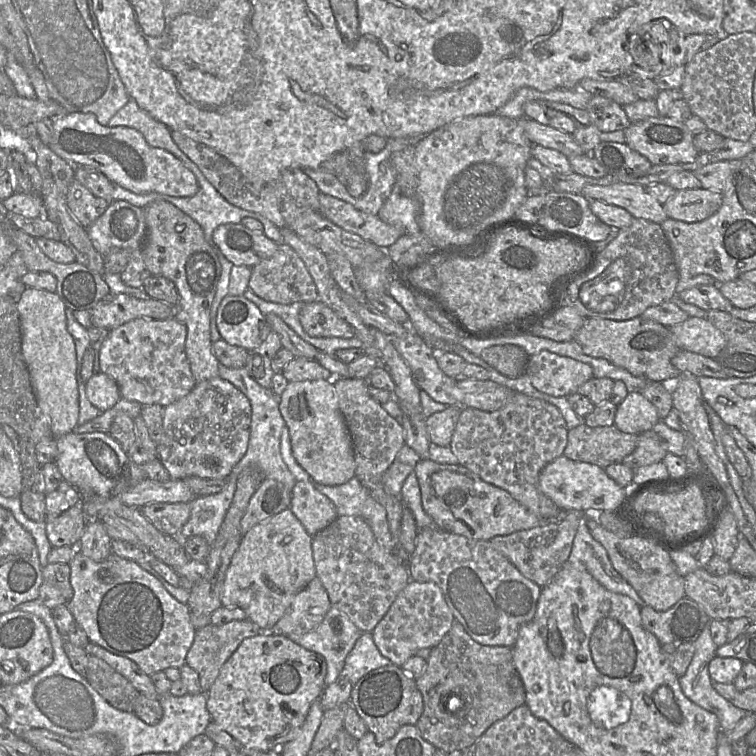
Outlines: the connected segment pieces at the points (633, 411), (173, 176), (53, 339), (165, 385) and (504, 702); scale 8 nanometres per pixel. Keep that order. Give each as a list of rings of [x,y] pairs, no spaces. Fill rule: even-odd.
[[[629,392],[617,405],[614,426],[624,433],[639,435],[660,421],[656,407],[641,392]]]
[[[64,113],[54,118],[53,136],[47,146],[72,165],[98,169],[113,184],[135,194],[191,197],[199,190],[195,175],[172,153],[150,146],[143,135],[133,128],[103,126],[91,113]]]
[[[28,288],[16,303],[21,326],[22,354],[37,404],[48,417],[53,437],[75,430],[79,417],[75,343],[67,330],[66,306],[56,293]]]
[[[175,317],[165,320],[138,318],[117,328],[109,330],[100,345],[99,364],[101,372],[112,377],[121,394],[121,398],[136,401],[142,406],[159,404],[166,407],[187,396],[196,386],[189,360],[186,354],[187,328]]]
[[[454,620],[439,644],[431,649],[425,669],[415,682],[423,697],[423,712],[416,727],[423,739],[449,755],[472,750],[480,736],[493,723],[525,704],[525,688],[513,662],[512,647],[481,645],[467,634],[457,620]],[[451,695],[465,695],[472,702],[472,708],[466,715],[455,716],[445,712],[443,698],[449,698]]]

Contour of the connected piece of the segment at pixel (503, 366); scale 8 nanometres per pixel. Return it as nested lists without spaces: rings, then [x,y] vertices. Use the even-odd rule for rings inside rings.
[[[501,344],[484,349],[480,358],[508,378],[526,374],[530,355],[521,347]]]

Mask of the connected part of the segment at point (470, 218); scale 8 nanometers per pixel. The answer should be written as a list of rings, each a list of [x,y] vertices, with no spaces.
[[[475,115],[456,118],[427,134],[416,145],[394,153],[392,165],[396,171],[397,187],[400,187],[404,193],[414,195],[420,204],[419,225],[421,232],[431,240],[434,247],[438,247],[449,243],[469,242],[487,225],[516,214],[517,209],[528,196],[528,189],[525,185],[525,169],[528,166],[528,160],[532,157],[531,149],[532,143],[525,133],[523,118],[512,119],[500,115]]]

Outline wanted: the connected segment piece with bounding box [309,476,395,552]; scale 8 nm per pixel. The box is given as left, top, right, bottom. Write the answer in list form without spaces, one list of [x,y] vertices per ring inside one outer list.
[[[355,476],[335,486],[309,482],[333,502],[338,516],[360,516],[371,527],[377,542],[387,552],[394,552],[395,542],[390,532],[386,509],[370,495]]]

